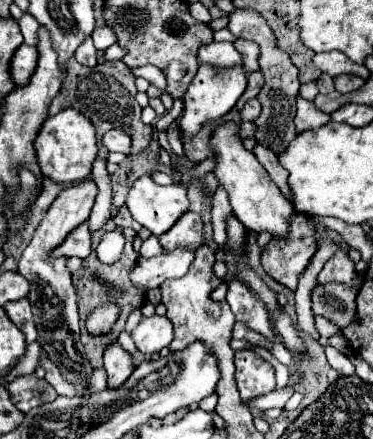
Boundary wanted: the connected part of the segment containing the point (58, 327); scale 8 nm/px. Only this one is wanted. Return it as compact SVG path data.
M80 182L72 184L70 188L60 192L60 198L56 198L56 204L48 210L44 220L34 232L34 238L22 252L22 258L18 262L18 272L30 282L30 302L32 312L38 328L38 342L48 352L50 360L60 368L62 376L76 386L80 396L88 394L88 380L94 372L92 364L86 358L86 350L80 342L80 328L78 328L78 310L76 310L76 290L72 284L72 274L68 270L68 258L60 256L54 258L52 252L66 240L66 236L78 228L84 220L88 220L90 210L94 206L98 188L94 182Z

